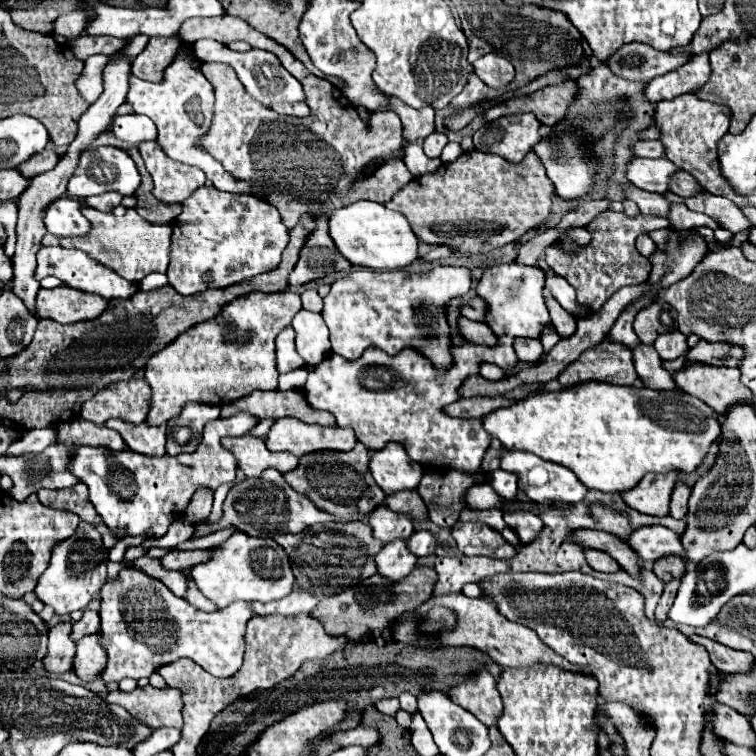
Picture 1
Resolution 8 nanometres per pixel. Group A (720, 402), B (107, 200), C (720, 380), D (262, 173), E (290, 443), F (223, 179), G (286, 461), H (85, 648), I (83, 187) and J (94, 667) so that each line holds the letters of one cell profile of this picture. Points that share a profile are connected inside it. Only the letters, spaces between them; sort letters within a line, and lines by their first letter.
A C
B
D
E
F
G
H J
I

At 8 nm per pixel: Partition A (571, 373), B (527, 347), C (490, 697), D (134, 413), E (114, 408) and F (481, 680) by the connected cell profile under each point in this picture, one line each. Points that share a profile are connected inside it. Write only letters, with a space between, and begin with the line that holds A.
A
B
C F
D E

